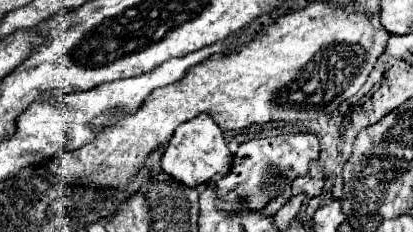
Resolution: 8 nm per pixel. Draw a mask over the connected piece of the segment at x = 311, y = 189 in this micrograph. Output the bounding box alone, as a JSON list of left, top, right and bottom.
[293,162,325,198]

